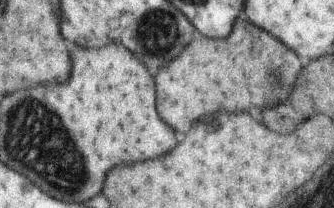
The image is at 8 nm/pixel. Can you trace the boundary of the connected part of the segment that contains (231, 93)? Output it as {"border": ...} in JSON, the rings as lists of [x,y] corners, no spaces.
{"border":[[[243,16],[236,22],[234,31],[229,37],[195,40],[193,46],[189,46],[189,50],[185,50],[185,54],[181,54],[177,62],[173,62],[173,66],[161,70],[161,74],[157,76],[157,90],[159,90],[157,106],[165,122],[169,122],[177,132],[187,134],[193,128],[195,120],[203,118],[205,114],[225,112],[225,110],[237,112],[237,110],[251,110],[251,108],[261,110],[267,106],[269,108],[279,106],[281,102],[284,105],[289,104],[289,96],[293,94],[301,72],[303,72],[303,62],[299,60],[294,50]]]}

